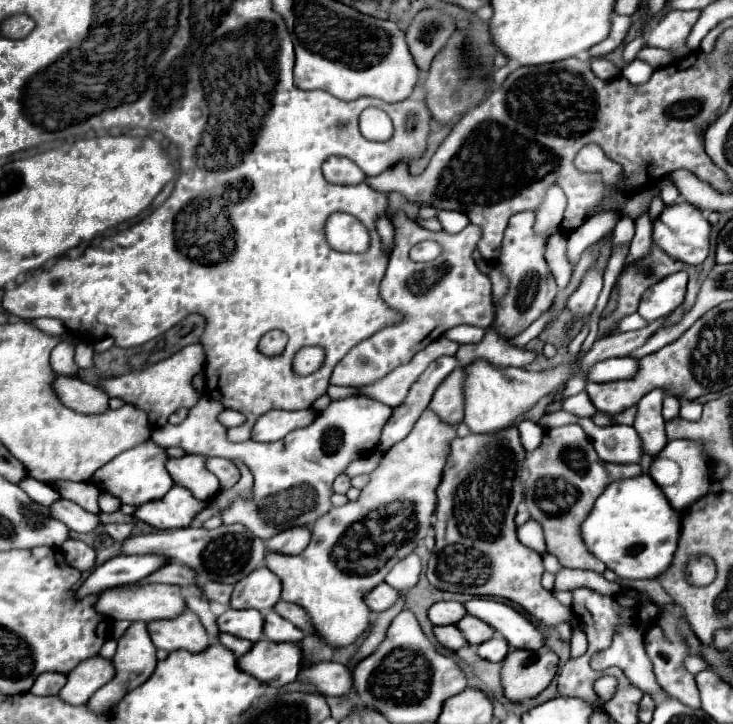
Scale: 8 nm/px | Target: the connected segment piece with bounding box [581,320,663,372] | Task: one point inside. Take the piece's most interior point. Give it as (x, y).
(620, 344)

